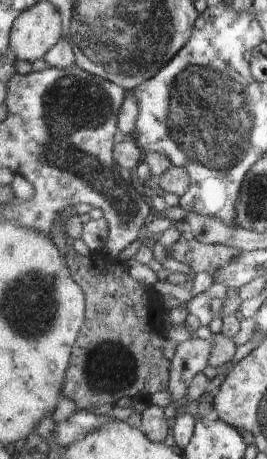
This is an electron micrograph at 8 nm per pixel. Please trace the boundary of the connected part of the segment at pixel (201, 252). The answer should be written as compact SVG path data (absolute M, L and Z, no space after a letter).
M193 231L183 233L167 251L177 266L192 268L194 274L206 271L212 276L229 264L249 260L244 249L200 242Z

